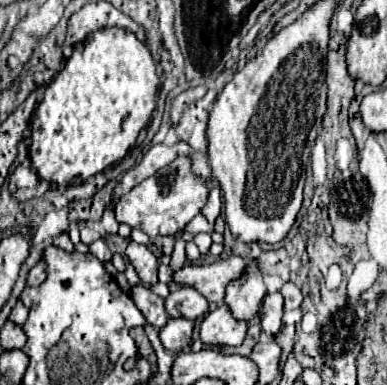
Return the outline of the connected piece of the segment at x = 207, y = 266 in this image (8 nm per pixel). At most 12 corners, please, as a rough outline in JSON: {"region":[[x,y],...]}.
{"region":[[229,255],[217,263],[185,263],[173,281],[221,305],[225,285],[249,261]]}

